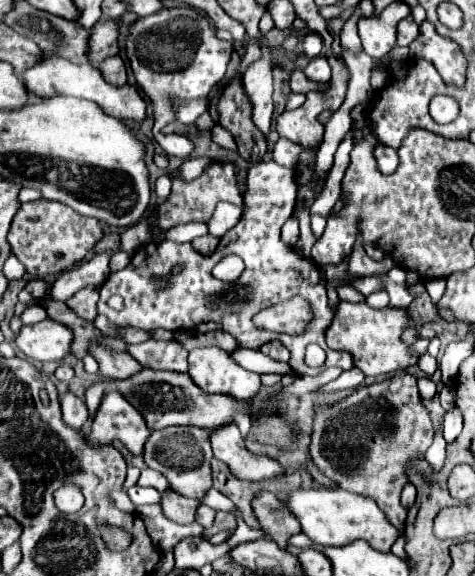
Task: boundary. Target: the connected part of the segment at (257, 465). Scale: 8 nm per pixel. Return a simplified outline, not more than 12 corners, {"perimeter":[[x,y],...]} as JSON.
{"perimeter":[[237,424],[211,432],[215,458],[245,482],[283,476],[271,456],[243,448]]}

